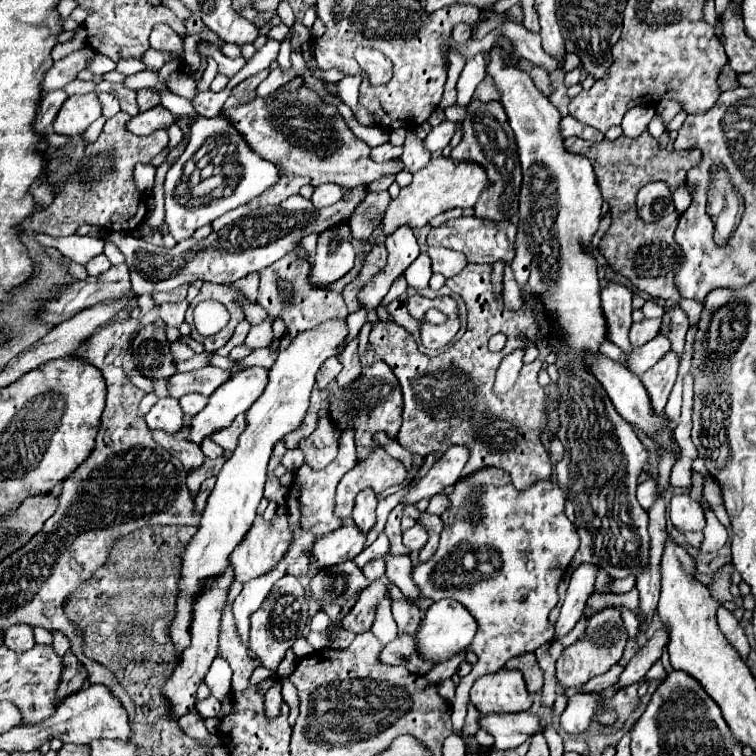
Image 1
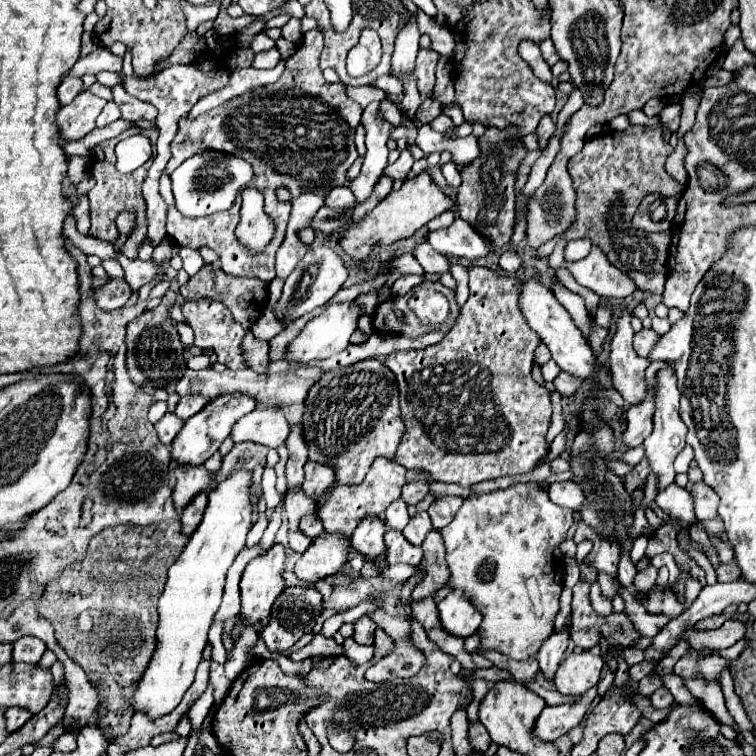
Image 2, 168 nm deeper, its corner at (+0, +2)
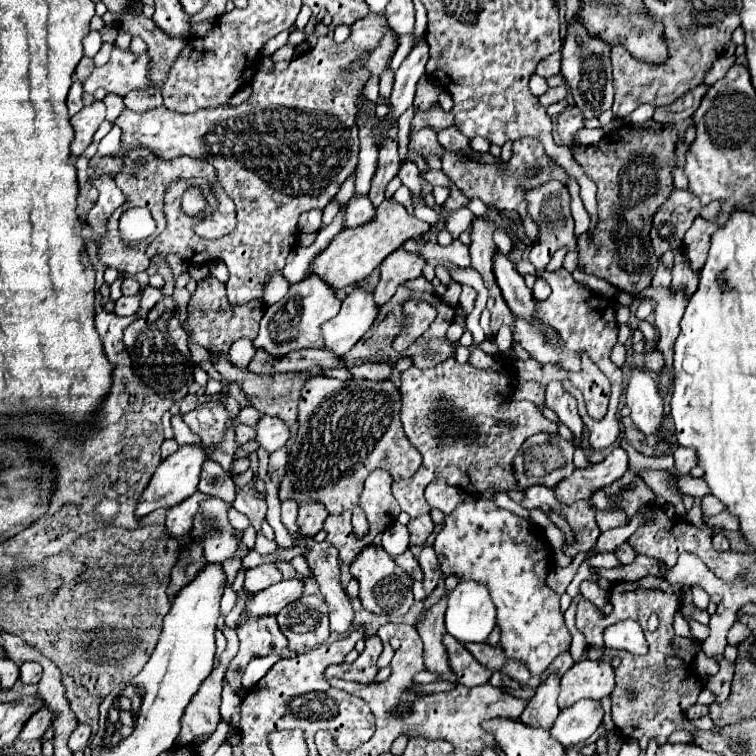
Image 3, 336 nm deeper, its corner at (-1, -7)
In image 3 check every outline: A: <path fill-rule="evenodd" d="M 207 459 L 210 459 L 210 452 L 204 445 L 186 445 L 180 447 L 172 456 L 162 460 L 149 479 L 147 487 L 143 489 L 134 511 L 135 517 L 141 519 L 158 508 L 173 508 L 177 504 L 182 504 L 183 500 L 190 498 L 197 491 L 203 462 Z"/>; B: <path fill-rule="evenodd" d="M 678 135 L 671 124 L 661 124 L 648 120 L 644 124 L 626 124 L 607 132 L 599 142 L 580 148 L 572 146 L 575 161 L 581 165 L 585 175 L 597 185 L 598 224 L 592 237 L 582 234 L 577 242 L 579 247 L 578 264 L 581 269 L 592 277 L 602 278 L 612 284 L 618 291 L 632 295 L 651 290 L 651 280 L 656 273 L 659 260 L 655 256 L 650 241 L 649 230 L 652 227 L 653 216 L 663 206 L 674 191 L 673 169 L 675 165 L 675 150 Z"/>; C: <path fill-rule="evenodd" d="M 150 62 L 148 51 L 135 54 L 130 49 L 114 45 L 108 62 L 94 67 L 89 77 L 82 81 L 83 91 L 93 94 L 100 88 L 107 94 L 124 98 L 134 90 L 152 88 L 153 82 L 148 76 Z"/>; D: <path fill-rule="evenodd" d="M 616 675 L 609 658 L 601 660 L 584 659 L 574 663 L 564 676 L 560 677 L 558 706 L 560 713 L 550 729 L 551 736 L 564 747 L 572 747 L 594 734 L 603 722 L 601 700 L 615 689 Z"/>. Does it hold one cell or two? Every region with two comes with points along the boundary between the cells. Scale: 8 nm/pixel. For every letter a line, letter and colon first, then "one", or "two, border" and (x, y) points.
A: one
B: one
C: one
D: two, border (599, 701), (591, 698), (579, 699), (560, 710)

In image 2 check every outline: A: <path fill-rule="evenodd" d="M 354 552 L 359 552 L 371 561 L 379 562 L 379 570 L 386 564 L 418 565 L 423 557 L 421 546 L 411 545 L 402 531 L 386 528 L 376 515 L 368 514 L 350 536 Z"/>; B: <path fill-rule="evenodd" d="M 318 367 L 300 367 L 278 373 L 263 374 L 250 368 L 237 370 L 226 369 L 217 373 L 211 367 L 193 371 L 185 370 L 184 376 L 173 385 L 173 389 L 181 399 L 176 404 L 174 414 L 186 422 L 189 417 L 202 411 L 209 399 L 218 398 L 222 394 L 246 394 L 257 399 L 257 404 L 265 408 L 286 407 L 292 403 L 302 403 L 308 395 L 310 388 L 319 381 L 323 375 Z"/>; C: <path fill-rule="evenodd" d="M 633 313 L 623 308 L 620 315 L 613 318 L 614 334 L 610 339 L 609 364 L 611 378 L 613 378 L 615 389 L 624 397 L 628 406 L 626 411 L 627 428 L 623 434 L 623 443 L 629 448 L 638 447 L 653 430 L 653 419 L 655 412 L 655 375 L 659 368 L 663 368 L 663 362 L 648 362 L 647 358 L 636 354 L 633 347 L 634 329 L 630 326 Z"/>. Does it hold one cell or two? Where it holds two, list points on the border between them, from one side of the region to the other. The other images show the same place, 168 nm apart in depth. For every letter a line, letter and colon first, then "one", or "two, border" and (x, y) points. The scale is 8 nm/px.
A: two, border (387, 528), (384, 533), (384, 559), (387, 563)
B: two, border (181, 396), (191, 393), (201, 394), (208, 399)
C: two, border (649, 362), (644, 370), (644, 397), (633, 405), (628, 406)

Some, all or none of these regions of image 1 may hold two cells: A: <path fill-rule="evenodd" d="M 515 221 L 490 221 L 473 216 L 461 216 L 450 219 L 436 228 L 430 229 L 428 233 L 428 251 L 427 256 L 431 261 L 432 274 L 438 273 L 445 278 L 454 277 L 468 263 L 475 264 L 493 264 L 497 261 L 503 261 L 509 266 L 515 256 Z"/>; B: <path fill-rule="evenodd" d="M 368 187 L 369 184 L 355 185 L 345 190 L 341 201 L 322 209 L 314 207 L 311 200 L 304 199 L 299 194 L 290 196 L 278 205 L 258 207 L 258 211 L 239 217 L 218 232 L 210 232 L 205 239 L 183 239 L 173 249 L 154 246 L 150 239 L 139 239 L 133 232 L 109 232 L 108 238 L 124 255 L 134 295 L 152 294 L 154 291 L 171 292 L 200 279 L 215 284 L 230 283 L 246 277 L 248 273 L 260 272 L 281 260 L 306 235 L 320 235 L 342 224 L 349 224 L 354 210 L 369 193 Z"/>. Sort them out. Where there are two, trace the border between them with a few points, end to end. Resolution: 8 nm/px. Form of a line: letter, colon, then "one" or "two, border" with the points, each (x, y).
A: two, border (428, 246), (438, 245), (452, 248), (461, 252), (468, 262)
B: one

